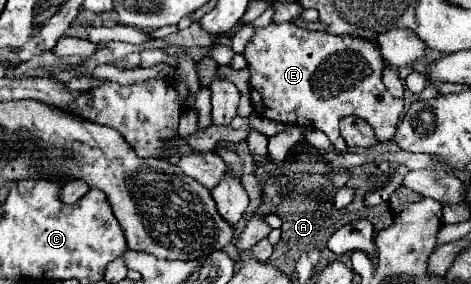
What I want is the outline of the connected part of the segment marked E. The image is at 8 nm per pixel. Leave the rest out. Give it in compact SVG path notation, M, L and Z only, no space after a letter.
M269 23L267 27L255 29L253 37L243 49L243 57L249 69L249 87L253 113L265 119L273 119L285 125L297 127L315 127L321 129L337 151L343 151L347 145L339 135L339 121L347 115L363 117L375 131L379 141L389 141L395 133L403 111L403 99L395 99L383 85L383 57L375 43L357 39L357 37L339 37L327 31L309 31L293 23Z

